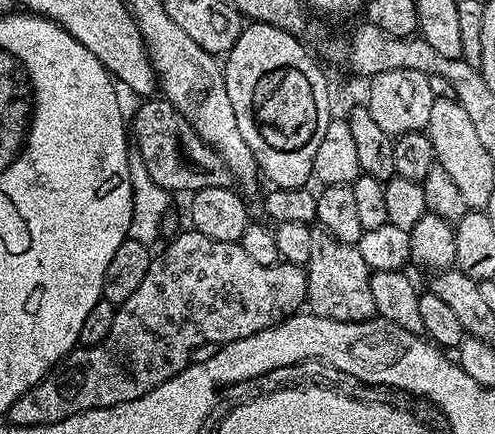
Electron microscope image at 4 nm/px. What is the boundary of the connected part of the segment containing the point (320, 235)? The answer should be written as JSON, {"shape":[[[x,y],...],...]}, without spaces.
{"shape":[[[314,230],[311,258],[304,270],[307,278],[305,299],[312,315],[348,324],[359,324],[377,316],[375,294],[371,294],[371,271],[356,246],[339,242],[330,232]]]}

